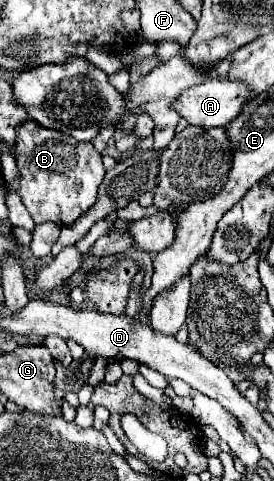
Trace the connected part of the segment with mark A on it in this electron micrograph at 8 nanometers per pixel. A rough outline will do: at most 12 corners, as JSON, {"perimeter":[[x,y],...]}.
{"perimeter":[[209,79],[171,103],[189,125],[225,127],[239,115],[249,89]]}

